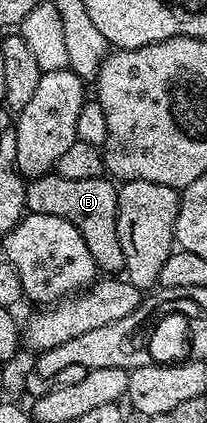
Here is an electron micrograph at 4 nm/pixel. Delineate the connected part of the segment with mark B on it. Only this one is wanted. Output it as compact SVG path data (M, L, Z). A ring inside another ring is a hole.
M56 171L34 177L25 186L25 207L28 212L39 215L59 215L67 219L83 235L83 243L87 243L87 251L91 251L91 259L95 259L98 270L105 275L117 275L125 268L123 263L123 247L119 247L119 231L117 230L117 190L118 186L105 177L95 179L63 179Z

